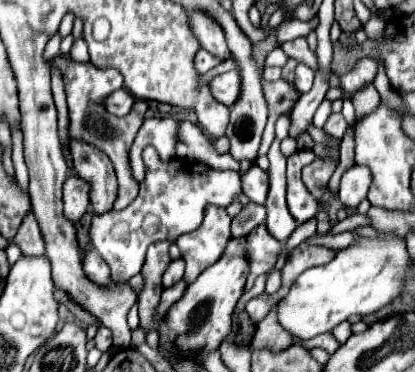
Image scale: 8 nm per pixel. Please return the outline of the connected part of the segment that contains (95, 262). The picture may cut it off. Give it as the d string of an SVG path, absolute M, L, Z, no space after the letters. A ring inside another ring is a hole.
M94 248L88 250L86 256L84 256L84 272L86 272L86 276L88 276L90 280L94 280L94 282L100 284L100 286L112 284L112 280L110 280L110 268L108 268L108 264L98 256L98 252L94 252Z

